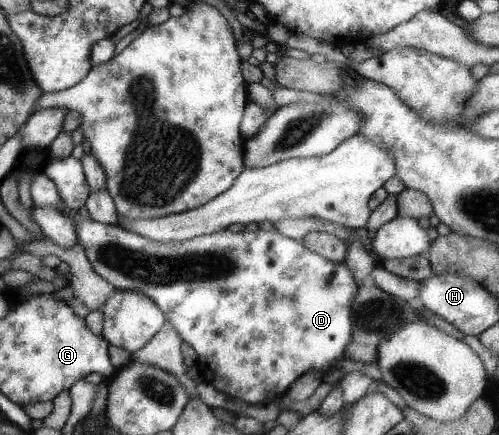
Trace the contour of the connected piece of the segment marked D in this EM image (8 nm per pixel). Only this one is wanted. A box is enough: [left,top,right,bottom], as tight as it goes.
[30,170,359,404]

